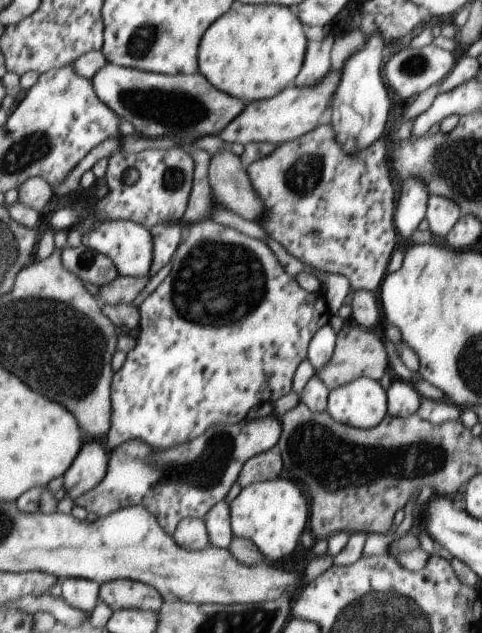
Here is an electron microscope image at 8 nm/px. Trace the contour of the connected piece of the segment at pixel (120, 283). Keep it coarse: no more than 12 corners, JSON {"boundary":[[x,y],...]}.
{"boundary":[[120,275],[99,288],[104,305],[131,304],[144,290],[142,278]]}

